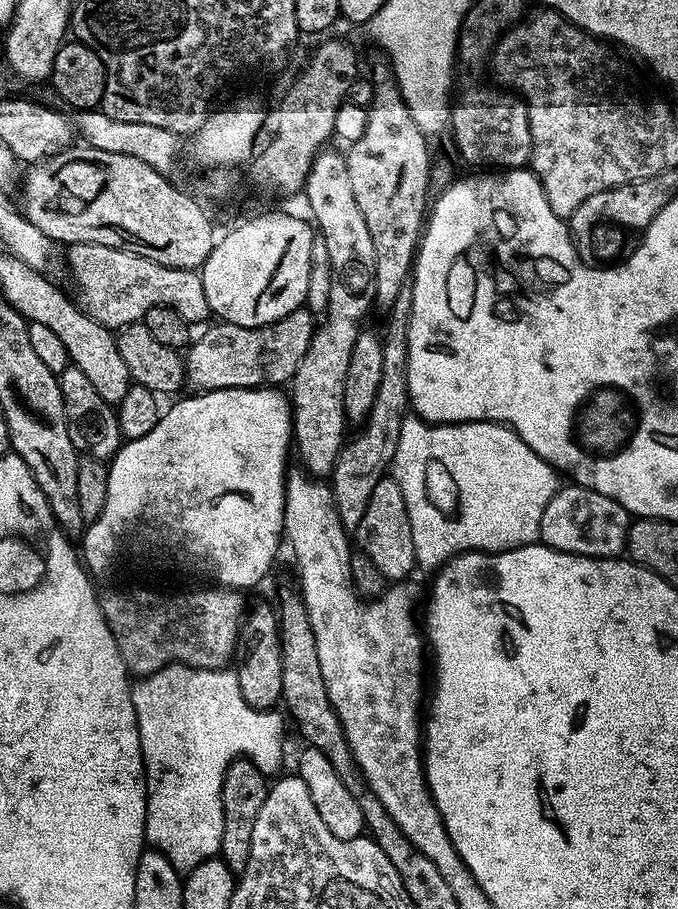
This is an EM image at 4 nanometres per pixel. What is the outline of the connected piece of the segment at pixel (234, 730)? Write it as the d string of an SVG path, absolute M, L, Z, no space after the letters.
M170 664L167 668L160 668L146 677L137 679L135 683L131 685L130 691L132 694L132 705L136 711L136 725L140 731L140 753L144 756L144 774L148 785L148 809L146 810L146 822L144 823L144 839L153 849L155 849L155 851L161 852L163 856L166 857L166 859L168 859L174 867L176 867L177 870L186 874L194 866L198 866L202 862L215 857L217 853L219 853L220 847L222 846L222 782L224 781L224 775L226 774L228 765L234 760L243 758L245 760L253 760L255 764L261 766L269 766L268 764L272 764L276 768L282 767L284 764L284 728L282 725L276 724L275 715L277 713L275 711L261 710L259 708L255 708L254 706L250 706L246 702L246 698L242 698L242 690L238 686L238 678L236 677L235 671L225 670L224 668L190 668L186 664Z

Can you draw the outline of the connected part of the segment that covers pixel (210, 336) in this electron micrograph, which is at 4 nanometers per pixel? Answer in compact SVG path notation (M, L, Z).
M301 306L278 322L257 328L216 322L197 340L195 337L186 349L187 383L192 383L196 390L287 385L312 341L312 320L313 313Z

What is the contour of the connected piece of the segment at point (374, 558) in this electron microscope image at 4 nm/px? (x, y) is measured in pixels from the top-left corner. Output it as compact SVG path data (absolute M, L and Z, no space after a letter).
M385 478L374 486L374 494L370 494L370 502L366 506L366 514L362 514L362 522L355 525L354 540L358 543L359 551L368 555L370 560L378 566L378 570L384 575L385 581L400 580L412 572L412 567L417 567L418 561L414 550L414 538L410 534L410 518L406 510L406 498L402 498L402 490L398 482L391 478Z

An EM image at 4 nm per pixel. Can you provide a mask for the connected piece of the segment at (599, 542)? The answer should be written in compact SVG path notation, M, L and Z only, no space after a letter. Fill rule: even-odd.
M561 487L550 498L540 523L540 540L559 552L593 558L616 558L628 543L630 514L618 502L598 494L593 488Z

